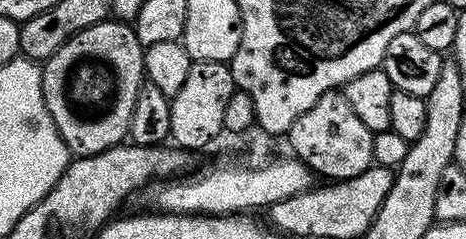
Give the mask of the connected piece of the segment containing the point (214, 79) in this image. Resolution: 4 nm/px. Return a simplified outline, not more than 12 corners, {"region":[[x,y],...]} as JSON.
{"region":[[192,61],[170,97],[170,140],[200,151],[224,132],[237,86],[225,61]]}

